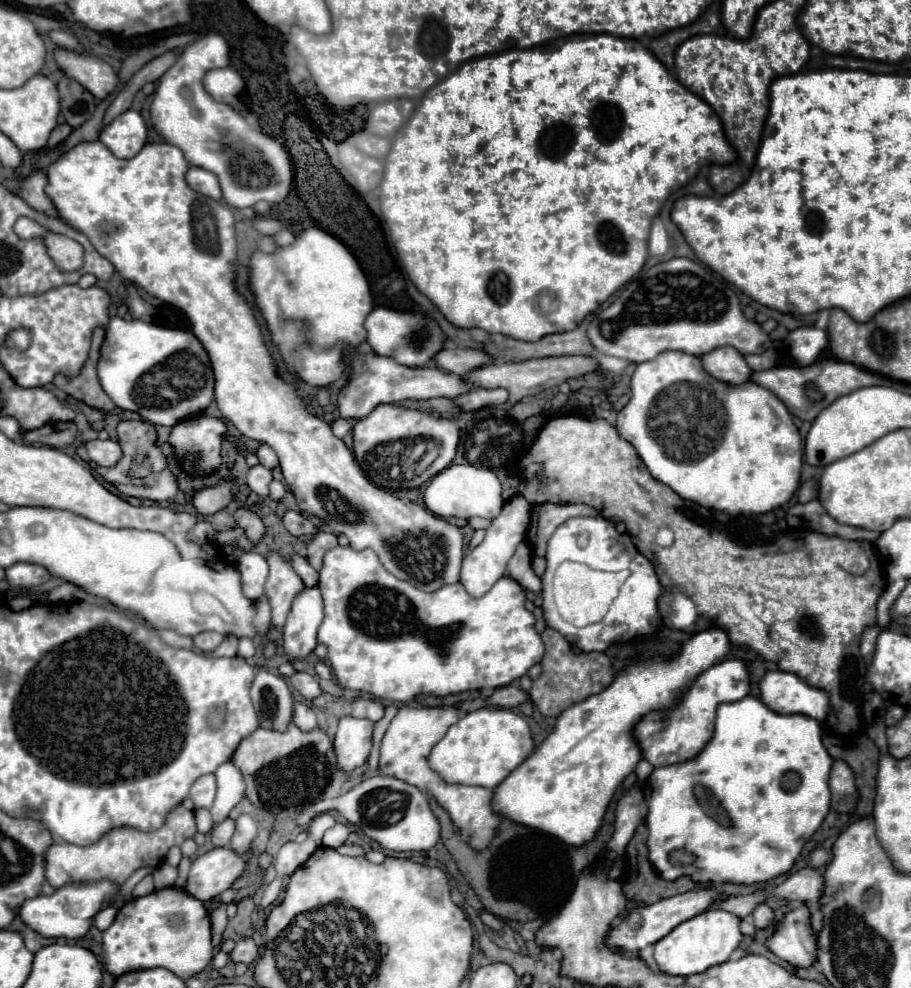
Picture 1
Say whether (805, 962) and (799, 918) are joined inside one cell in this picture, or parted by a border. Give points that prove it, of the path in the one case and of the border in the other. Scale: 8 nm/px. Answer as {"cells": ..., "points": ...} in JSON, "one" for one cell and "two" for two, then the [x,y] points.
{"cells":"one","points":[[791,935],[790,918]]}

